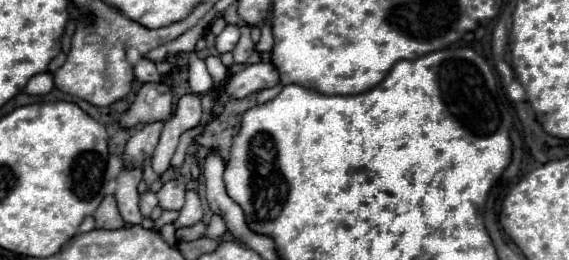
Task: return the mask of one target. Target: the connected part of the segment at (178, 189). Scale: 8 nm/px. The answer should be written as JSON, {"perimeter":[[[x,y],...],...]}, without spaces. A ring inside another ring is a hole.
{"perimeter":[[[168,181],[162,185],[162,189],[156,195],[162,209],[180,211],[184,205],[184,193],[186,193],[186,187],[182,181]]]}

